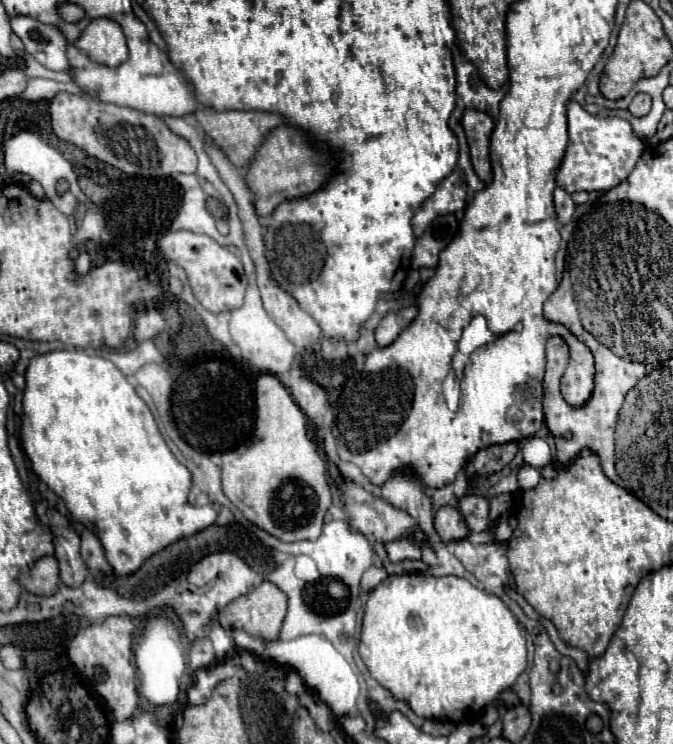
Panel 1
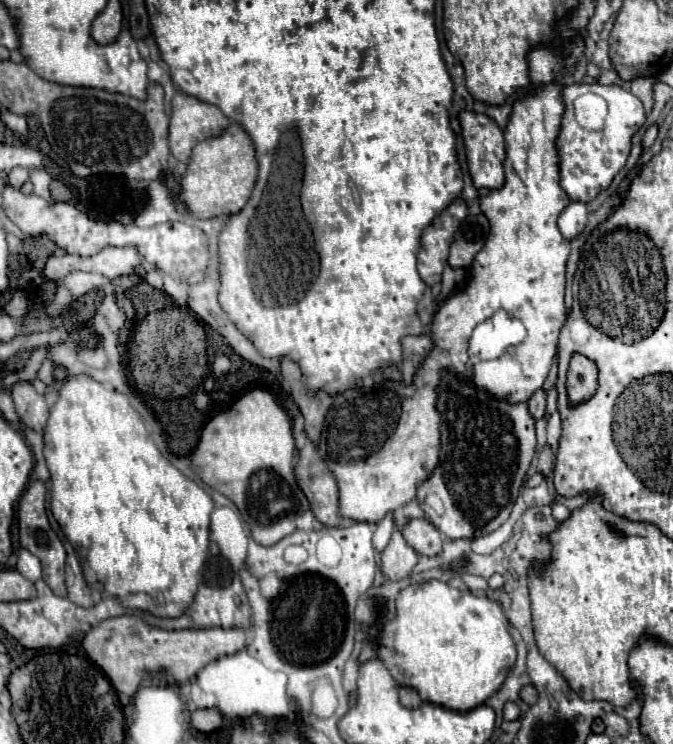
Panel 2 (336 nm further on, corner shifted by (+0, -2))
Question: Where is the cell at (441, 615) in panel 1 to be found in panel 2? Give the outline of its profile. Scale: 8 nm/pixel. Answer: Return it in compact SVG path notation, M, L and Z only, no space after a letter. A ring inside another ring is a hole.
M432 579L426 583L408 585L398 593L396 617L380 627L378 659L386 665L398 685L416 689L422 701L464 713L486 703L504 685L516 663L516 643L508 633L508 619L496 601Z

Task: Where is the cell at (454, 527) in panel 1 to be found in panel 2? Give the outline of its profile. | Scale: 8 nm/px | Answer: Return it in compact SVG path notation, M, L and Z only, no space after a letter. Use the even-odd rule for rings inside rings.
M412 519L410 525L406 525L406 541L410 541L420 555L442 553L442 533L428 519Z

